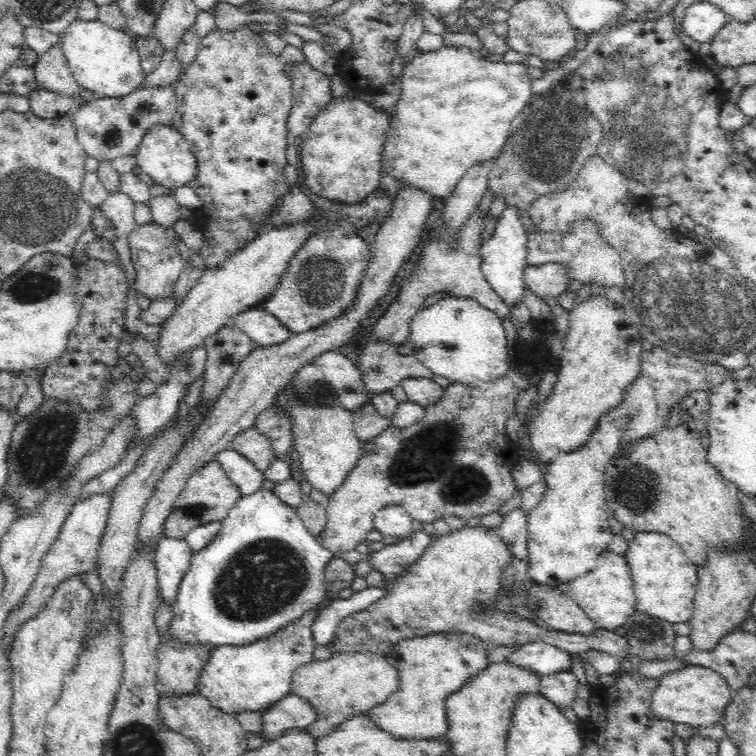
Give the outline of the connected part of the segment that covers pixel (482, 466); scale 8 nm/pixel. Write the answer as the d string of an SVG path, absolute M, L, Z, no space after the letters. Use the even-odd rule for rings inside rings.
M508 370L502 378L483 387L451 383L443 388L441 397L435 403L425 407L426 414L421 422L404 428L391 425L379 436L362 442L362 455L358 463L325 506L325 530L319 534L317 541L334 557L355 550L372 530L376 512L390 505L403 506L412 520L419 520L421 523L434 522L442 516L458 516L468 520L496 512L517 492L510 474L516 458L510 456L512 448L508 448L506 452L500 448L500 444L506 446L506 420L508 416L515 414L516 398L526 388L528 382L524 380L520 370Z

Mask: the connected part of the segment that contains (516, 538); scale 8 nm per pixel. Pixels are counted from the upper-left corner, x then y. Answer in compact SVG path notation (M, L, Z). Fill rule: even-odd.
M518 507L504 515L502 523L498 527L500 536L508 543L507 547L513 559L526 563L529 562L527 520L528 512Z

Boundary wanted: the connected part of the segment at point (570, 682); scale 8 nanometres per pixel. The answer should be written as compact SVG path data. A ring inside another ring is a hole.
M570 669L541 677L541 696L550 700L556 707L572 706L578 697L578 678Z

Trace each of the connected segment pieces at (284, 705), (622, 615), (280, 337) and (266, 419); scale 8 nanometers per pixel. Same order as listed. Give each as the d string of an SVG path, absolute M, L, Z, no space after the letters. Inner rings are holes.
M291 693L259 713L262 719L261 736L268 741L280 738L290 729L304 730L317 717L316 710L309 700Z
M614 552L600 554L597 564L595 570L564 585L568 587L568 596L582 607L592 622L597 623L601 629L613 631L618 626L623 626L628 617L636 612L633 580L625 558Z
M258 306L232 316L228 323L244 331L260 347L269 347L284 342L292 335L286 325L278 320L278 316L272 316Z
M270 406L258 414L257 424L253 429L270 441L276 459L283 460L293 448L292 419L277 406Z

